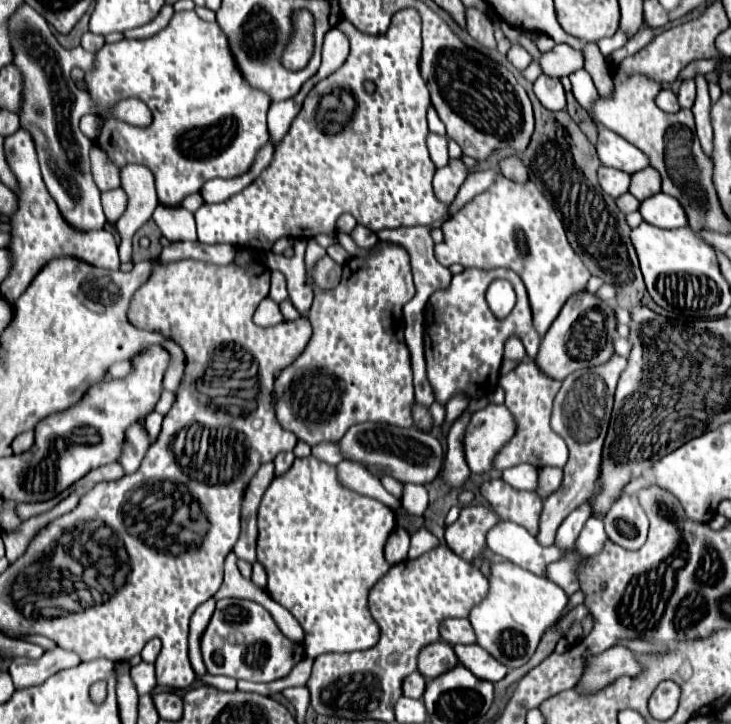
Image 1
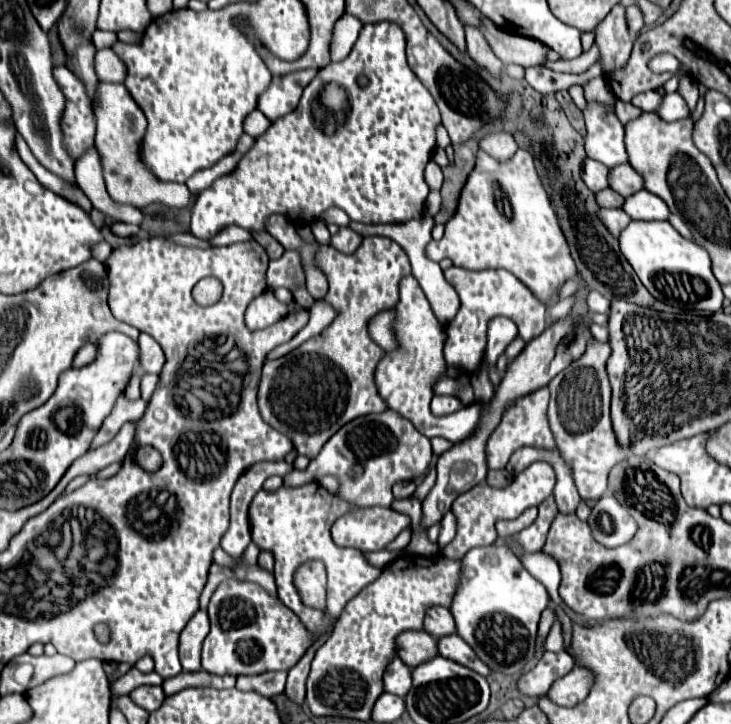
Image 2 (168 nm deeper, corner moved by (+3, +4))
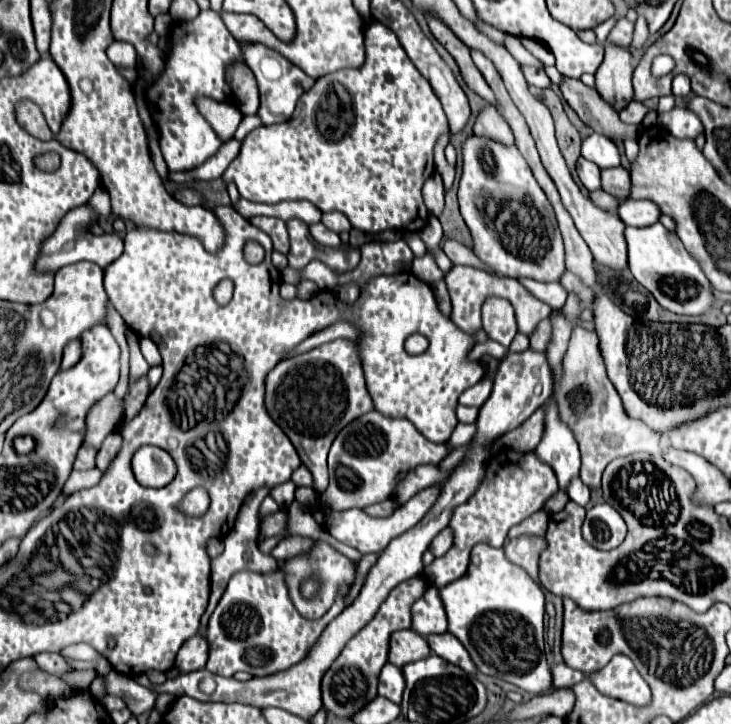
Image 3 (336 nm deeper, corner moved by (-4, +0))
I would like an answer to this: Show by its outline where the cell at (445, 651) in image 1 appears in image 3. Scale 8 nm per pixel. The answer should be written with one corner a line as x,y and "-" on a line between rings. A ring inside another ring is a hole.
413,629
395,631
389,637
389,663
397,665
397,667
401,667
403,663
413,663
413,661
425,659
429,653
431,653
429,645

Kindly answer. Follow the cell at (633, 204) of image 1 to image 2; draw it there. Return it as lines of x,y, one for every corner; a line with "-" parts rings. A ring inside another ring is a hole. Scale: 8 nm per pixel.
606,189
606,191
596,193
596,199
598,199
600,207
622,207
624,205
624,197
618,195
614,189

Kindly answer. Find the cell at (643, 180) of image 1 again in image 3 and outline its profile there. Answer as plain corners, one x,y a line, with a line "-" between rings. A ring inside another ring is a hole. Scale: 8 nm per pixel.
623,167
601,169
601,189
607,191
609,195
623,201
629,195
629,187
631,187
631,179

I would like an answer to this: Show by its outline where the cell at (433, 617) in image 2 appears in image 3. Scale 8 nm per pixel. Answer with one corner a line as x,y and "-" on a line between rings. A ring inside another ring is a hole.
435,587
425,589
421,599
417,599
411,607
411,629
419,635
427,637
431,633
445,633
447,631
447,615
443,611
443,603

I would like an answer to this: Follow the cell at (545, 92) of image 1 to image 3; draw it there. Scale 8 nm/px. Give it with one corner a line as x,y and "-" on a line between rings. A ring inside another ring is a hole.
521,65
521,69
523,69
523,75
525,75
529,85
535,85
535,87
541,87
541,89
551,85
551,81
549,81
549,77
545,75
543,69
537,69
537,67
531,67
531,65

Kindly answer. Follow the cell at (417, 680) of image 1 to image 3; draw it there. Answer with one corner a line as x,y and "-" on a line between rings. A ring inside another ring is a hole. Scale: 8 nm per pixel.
387,663
381,669
381,675
379,675
379,695
387,697
389,701
399,705
403,689
405,689
405,679
401,675
401,669
391,665
391,663

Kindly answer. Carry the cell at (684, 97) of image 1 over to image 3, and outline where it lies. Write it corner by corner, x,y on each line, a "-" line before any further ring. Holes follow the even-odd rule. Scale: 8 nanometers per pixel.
685,107
683,109
671,109
669,113
659,115
657,125
667,129
677,139
691,139
691,141
695,141
695,137
703,133
703,125
697,119
697,115
689,113

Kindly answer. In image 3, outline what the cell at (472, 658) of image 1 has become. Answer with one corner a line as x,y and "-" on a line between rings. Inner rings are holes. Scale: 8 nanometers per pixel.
441,633
441,635
427,635
427,643
431,647
431,651
435,655
439,655
441,659
455,663
457,667
461,667
467,673
475,673
477,669
473,667
473,661
469,659
469,653
465,651
465,647
461,647
461,641
455,639
455,635
449,633

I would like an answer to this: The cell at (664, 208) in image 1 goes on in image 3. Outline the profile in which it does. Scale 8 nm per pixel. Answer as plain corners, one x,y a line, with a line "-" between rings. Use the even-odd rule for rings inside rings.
627,199
619,205
617,209
617,215
621,217
621,221
625,225
631,225
631,227
647,227
647,225
653,225
659,221
659,207
653,205
653,203
647,203
647,201
635,201
635,199

